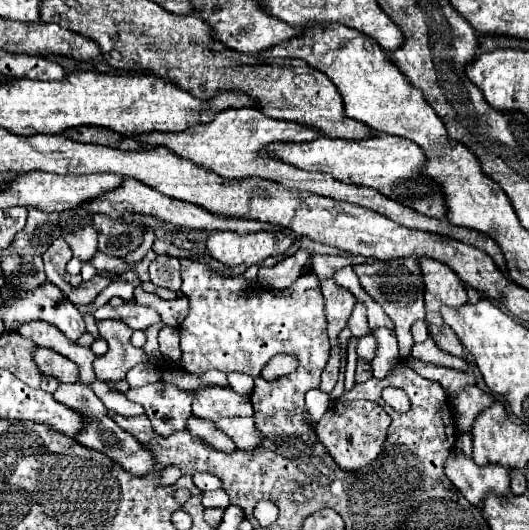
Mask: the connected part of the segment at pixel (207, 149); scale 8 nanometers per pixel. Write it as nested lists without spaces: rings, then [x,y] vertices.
[[[228,108],[228,110],[222,110],[216,114],[216,118],[210,122],[210,124],[202,124],[202,126],[192,126],[184,132],[148,132],[148,134],[138,134],[136,138],[142,142],[142,144],[154,144],[154,146],[166,146],[168,150],[172,150],[174,154],[194,162],[196,166],[204,168],[204,170],[210,170],[214,174],[220,174],[222,178],[228,178],[228,180],[240,180],[240,178],[248,178],[248,176],[256,176],[256,178],[264,178],[264,180],[272,180],[272,182],[278,182],[286,188],[294,188],[294,190],[306,190],[306,192],[314,192],[318,196],[328,196],[328,198],[334,198],[334,200],[342,200],[342,202],[352,202],[352,204],[358,204],[358,206],[364,206],[368,210],[374,210],[406,228],[414,228],[414,230],[426,230],[426,232],[434,232],[434,234],[442,234],[442,236],[448,236],[448,238],[454,238],[458,242],[464,242],[464,244],[470,244],[470,246],[476,246],[480,250],[484,250],[494,262],[496,266],[508,276],[506,272],[506,262],[504,262],[504,256],[498,248],[498,244],[494,244],[492,238],[480,234],[480,232],[474,232],[474,230],[468,230],[468,228],[460,228],[460,226],[454,226],[450,224],[448,220],[436,220],[436,218],[428,218],[428,216],[422,216],[382,194],[378,194],[376,190],[370,190],[370,188],[364,188],[364,186],[350,186],[350,184],[344,184],[344,182],[338,182],[336,178],[332,178],[330,174],[320,174],[320,172],[304,172],[304,170],[298,170],[290,164],[284,164],[284,162],[278,162],[276,158],[270,158],[270,156],[260,156],[260,150],[264,146],[268,146],[270,142],[310,142],[312,138],[318,138],[320,132],[314,130],[314,128],[308,128],[308,126],[298,126],[296,122],[284,122],[284,120],[274,120],[274,118],[268,118],[264,116],[260,110],[256,108]]]

